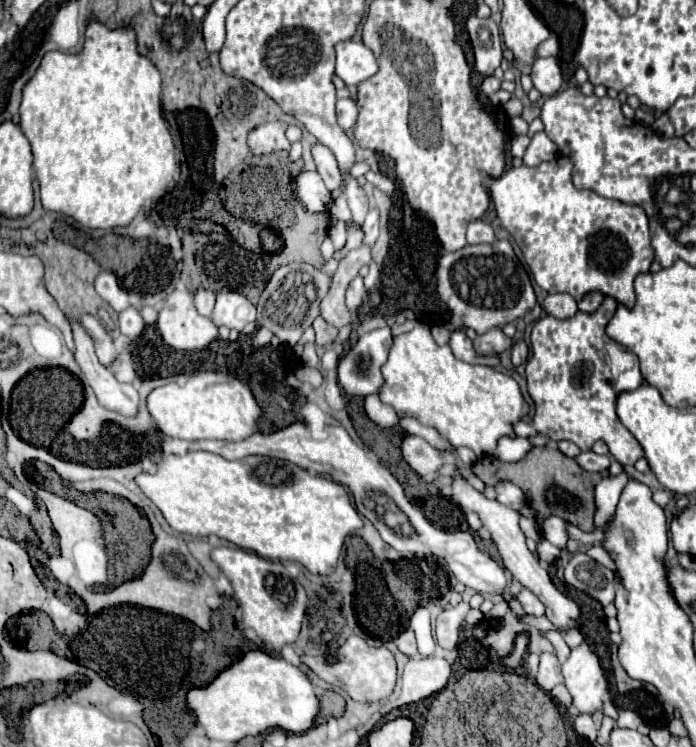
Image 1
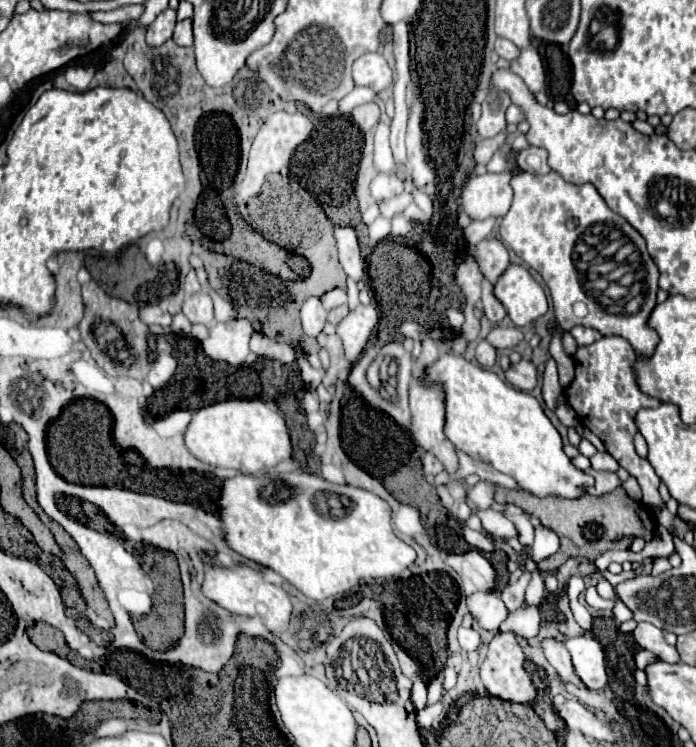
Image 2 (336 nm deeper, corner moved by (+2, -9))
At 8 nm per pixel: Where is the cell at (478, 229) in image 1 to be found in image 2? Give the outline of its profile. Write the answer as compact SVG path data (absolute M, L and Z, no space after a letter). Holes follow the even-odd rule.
M496 238L472 244L468 248L468 252L470 252L470 256L476 258L476 262L478 262L478 266L480 266L480 270L488 282L494 282L510 264L508 250Z

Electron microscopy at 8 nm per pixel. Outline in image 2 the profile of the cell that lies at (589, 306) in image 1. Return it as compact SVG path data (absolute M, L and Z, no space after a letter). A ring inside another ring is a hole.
M574 326L570 332L572 332L572 336L576 338L578 344L592 344L592 342L596 342L596 340L602 338L602 334L598 330L586 328L586 326Z

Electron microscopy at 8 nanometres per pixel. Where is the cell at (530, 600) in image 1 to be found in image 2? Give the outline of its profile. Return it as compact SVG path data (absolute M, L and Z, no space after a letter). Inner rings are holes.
M552 636L544 638L544 640L542 640L542 650L544 650L546 660L556 668L556 672L558 672L564 680L574 682L574 684L578 684L578 686L584 686L584 684L574 676L574 668L572 668L572 664L570 664L570 654L568 654L568 650L564 648L564 644L562 644L558 638L552 638Z

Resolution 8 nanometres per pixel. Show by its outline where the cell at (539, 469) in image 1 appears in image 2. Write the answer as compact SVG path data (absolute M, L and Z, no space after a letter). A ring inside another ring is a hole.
M498 486L494 494L496 502L512 502L520 508L524 508L528 514L536 516L542 526L554 530L560 538L560 550L538 564L540 572L552 572L558 566L562 566L572 554L584 556L590 560L596 560L602 552L614 548L614 550L626 550L630 548L632 540L636 536L642 536L644 540L652 538L652 530L644 530L642 520L638 516L638 504L628 498L622 486L618 486L614 492L604 496L582 496L582 498L562 498L562 496L546 496L538 498L526 490L508 490Z

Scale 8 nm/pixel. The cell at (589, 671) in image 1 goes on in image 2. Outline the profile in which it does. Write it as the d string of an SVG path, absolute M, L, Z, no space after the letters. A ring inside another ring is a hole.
M588 636L568 638L564 644L572 656L572 666L576 676L590 690L606 690L608 678L606 678L606 662L602 646Z

